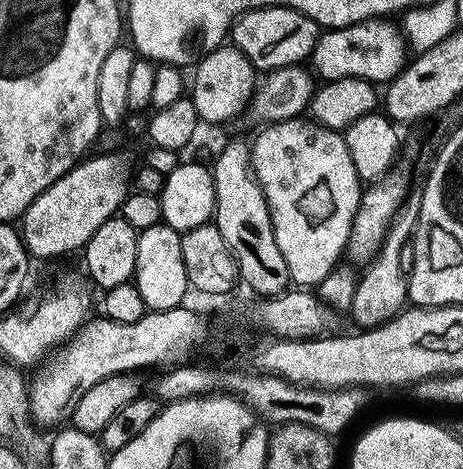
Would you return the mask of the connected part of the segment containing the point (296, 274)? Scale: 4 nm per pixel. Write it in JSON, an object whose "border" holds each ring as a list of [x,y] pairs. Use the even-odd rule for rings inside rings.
{"border":[[[304,116],[288,118],[285,122],[270,122],[261,130],[264,131],[262,131],[256,139],[251,139],[250,142],[252,171],[258,180],[258,184],[262,188],[262,192],[266,198],[266,204],[270,208],[270,220],[274,224],[274,240],[278,240],[278,249],[282,251],[282,256],[286,260],[289,279],[291,279],[297,287],[316,288],[320,282],[325,280],[327,274],[337,267],[338,263],[343,259],[340,257],[345,257],[348,238],[352,235],[352,225],[354,224],[356,213],[360,207],[360,196],[362,193],[360,177],[354,168],[354,160],[350,160],[350,152],[346,148],[346,140],[341,131],[319,126],[318,123]]]}

